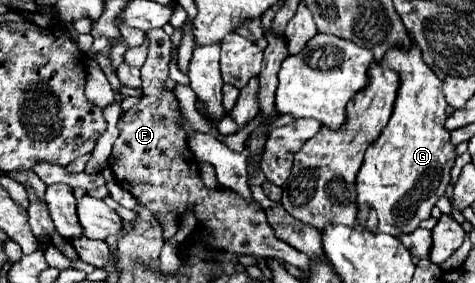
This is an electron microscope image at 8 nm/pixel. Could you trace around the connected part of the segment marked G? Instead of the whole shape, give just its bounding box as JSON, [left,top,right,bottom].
[356,44,456,238]

